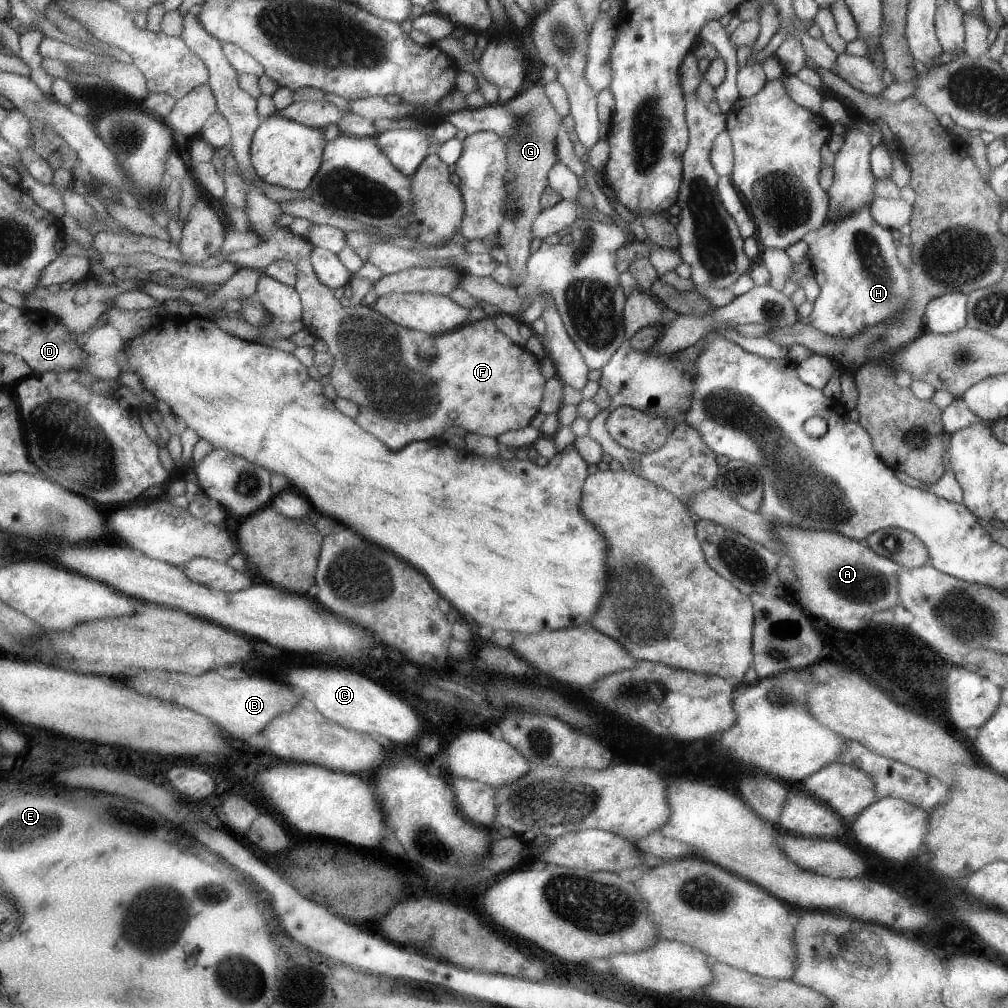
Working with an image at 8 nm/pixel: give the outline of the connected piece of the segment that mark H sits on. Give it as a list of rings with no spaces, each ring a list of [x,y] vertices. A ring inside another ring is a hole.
[[[869,205],[859,206],[859,210],[851,210],[849,214],[835,214],[835,218],[831,218],[831,220],[826,219],[825,224],[818,230],[815,230],[815,241],[813,244],[808,245],[808,253],[811,256],[811,264],[813,265],[813,277],[819,286],[819,294],[815,302],[813,302],[813,310],[811,310],[811,314],[808,316],[810,326],[834,338],[851,338],[851,336],[863,332],[867,326],[874,326],[879,324],[879,322],[885,322],[885,320],[893,318],[895,312],[904,312],[905,306],[907,306],[907,302],[911,298],[911,280],[909,280],[908,268],[904,268],[900,264],[896,258],[895,251],[891,232],[887,228],[882,228],[873,220],[869,211]]]

